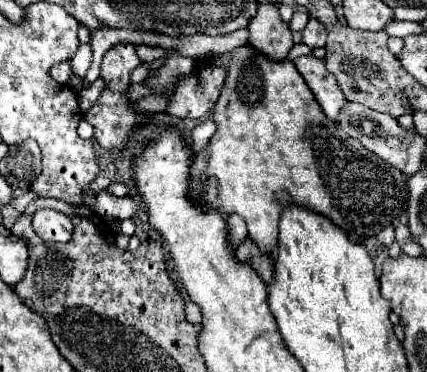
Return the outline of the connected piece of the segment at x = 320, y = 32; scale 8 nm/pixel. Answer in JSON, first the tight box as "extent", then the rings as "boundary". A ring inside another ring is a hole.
{"extent":[303,18,327,48],"boundary":[[[309,18],[307,26],[303,30],[303,44],[311,46],[311,48],[323,48],[325,46],[325,40],[327,40],[325,26],[321,26],[319,20]]]}

